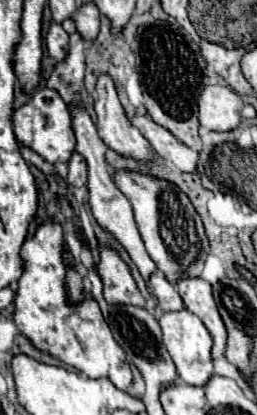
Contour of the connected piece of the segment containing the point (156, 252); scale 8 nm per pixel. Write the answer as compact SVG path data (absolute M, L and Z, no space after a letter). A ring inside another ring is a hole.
M116 170L114 182L132 204L138 230L158 270L164 272L170 282L176 282L182 276L200 276L210 246L202 228L202 220L190 198L176 184L142 172Z

